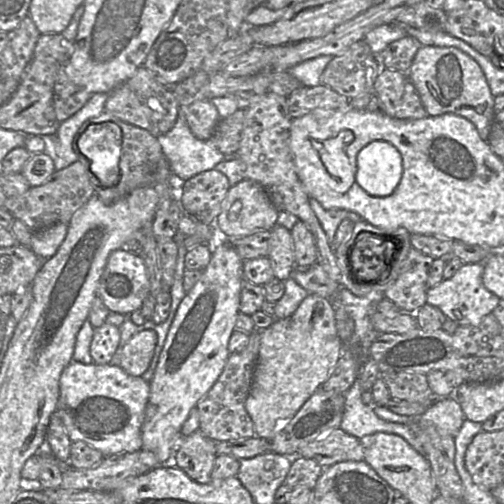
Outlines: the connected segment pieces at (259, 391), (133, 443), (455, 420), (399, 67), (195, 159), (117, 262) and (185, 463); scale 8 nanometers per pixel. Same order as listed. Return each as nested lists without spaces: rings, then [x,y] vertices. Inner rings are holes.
[[[313,293],[292,315],[275,320],[260,334],[258,358],[245,408],[254,423],[256,436],[271,440],[329,378],[343,352],[343,343],[338,336],[331,300]]]
[[[72,360],[63,370],[59,380],[60,395],[55,414],[58,414],[72,442],[82,441],[99,450],[105,457],[136,452],[143,447],[141,429],[146,405],[150,396],[150,383],[141,376],[132,376],[120,366],[95,363],[83,364]]]
[[[454,397],[440,398],[421,415],[421,426],[434,426],[442,436],[456,436],[464,420],[464,413]]]
[[[405,37],[391,42],[384,51],[377,56],[379,69],[385,68],[407,73],[413,59],[422,44],[414,37]]]
[[[179,106],[174,126],[158,136],[157,140],[170,163],[173,177],[178,178],[178,186],[202,172],[214,169],[224,160],[224,154],[217,148],[213,137],[200,140],[192,134],[183,106]]]
[[[114,250],[100,277],[97,295],[111,312],[130,315],[141,308],[150,292],[150,282],[140,255]]]
[[[197,430],[180,439],[174,461],[192,480],[208,484],[217,456],[215,441]]]

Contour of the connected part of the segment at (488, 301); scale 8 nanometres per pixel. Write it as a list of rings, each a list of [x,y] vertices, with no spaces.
[[[483,263],[464,264],[452,278],[443,280],[427,290],[426,303],[439,308],[458,326],[478,326],[485,316],[493,312],[501,300],[483,285],[483,271]]]

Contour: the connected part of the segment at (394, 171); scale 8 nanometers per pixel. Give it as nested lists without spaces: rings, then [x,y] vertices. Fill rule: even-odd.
[[[372,141],[357,155],[355,180],[371,196],[391,195],[399,185],[402,174],[402,156],[387,141]]]

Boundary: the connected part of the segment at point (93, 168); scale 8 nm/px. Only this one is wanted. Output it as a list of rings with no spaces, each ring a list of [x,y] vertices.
[[[114,122],[90,124],[77,141],[80,153],[90,163],[90,171],[103,187],[113,187],[120,180],[119,161],[122,130]]]

